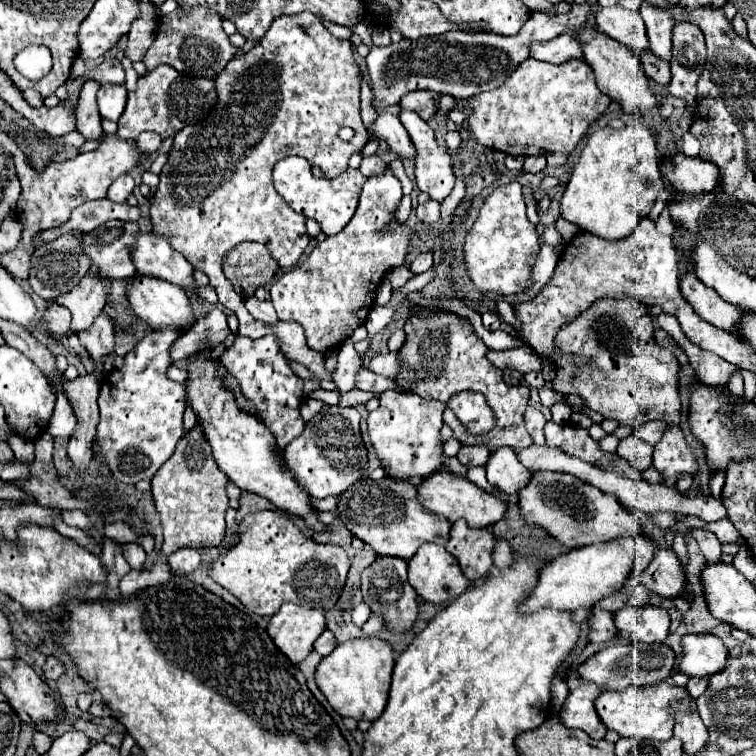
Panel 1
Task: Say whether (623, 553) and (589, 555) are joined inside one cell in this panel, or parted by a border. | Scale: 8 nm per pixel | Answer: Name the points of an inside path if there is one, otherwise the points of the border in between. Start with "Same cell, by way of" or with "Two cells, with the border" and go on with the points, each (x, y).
Same cell, by way of (606, 558)

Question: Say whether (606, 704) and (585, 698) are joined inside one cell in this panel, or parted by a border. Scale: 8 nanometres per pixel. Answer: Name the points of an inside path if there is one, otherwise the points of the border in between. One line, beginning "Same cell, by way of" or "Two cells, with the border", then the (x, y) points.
Two cells, with the border (604, 690), (595, 701), (595, 709), (608, 730)

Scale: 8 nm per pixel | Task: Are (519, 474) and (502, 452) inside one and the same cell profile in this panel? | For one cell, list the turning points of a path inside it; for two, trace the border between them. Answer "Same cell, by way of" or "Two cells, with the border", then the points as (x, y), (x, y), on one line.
Same cell, by way of (512, 464)

